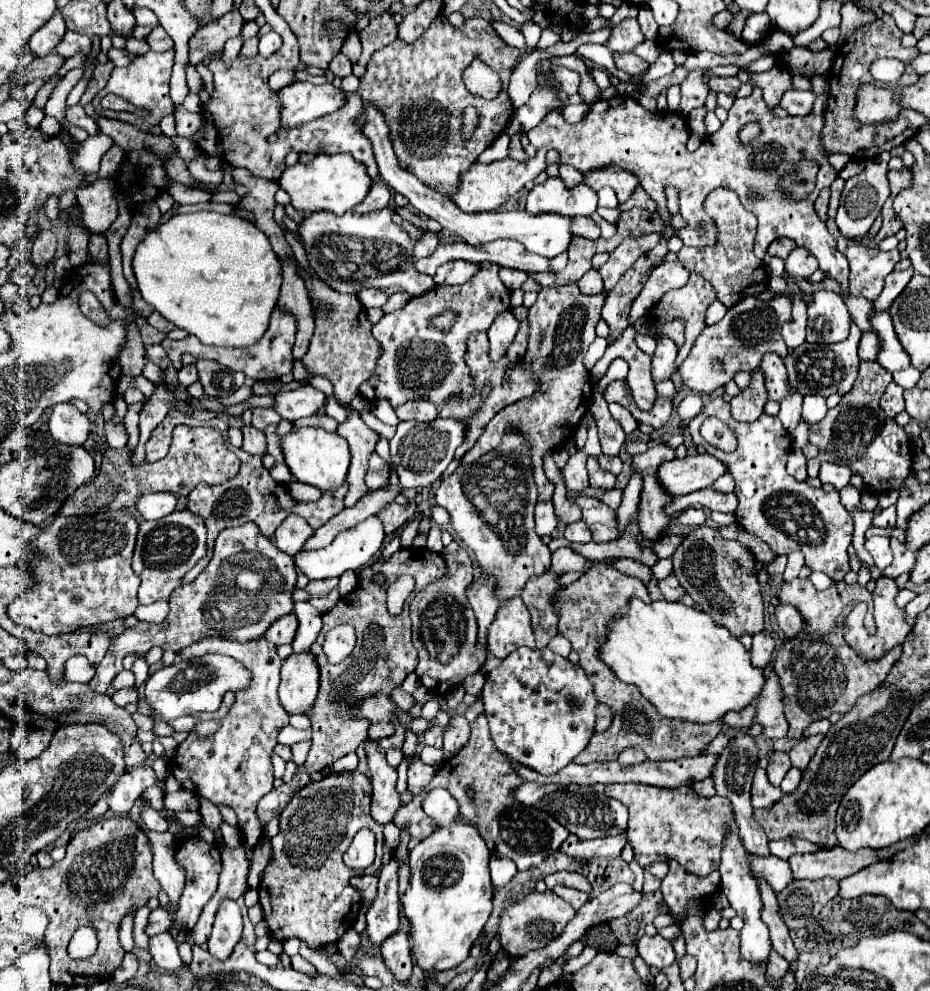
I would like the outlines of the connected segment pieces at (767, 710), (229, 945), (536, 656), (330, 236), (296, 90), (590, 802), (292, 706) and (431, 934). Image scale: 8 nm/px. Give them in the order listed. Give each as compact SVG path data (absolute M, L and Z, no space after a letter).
M771 672L755 706L757 706L757 722L761 722L765 728L763 734L767 738L785 738L789 726L783 714L781 686L779 686L779 678L775 672Z
M223 900L215 916L213 932L207 942L209 954L217 960L227 960L235 944L241 940L241 930L243 930L243 918L239 904L235 900Z
M519 648L511 652L495 670L485 676L481 700L495 748L509 756L513 762L523 764L543 776L557 774L563 766L567 766L579 752L585 750L589 738L595 732L595 708L599 702L585 670L551 652L549 648Z
M393 208L369 214L349 210L343 216L313 212L299 224L299 234L313 274L341 294L359 294L363 288L371 286L381 290L399 286L409 296L421 296L433 288L431 276L413 270L413 248L423 230L403 220Z
M295 82L279 90L279 98L283 126L287 128L331 114L345 104L345 92L333 84L315 86L311 82Z
M525 782L515 790L515 798L527 806L535 806L551 814L561 826L569 830L569 834L575 834L581 840L617 836L627 830L627 808L623 802L607 798L605 794L597 794L591 786L539 786L535 782Z
M293 652L283 660L279 700L289 714L305 714L311 710L319 690L319 666L315 656L307 652Z
M446 789L427 792L421 808L427 816L435 818L441 828L409 852L411 878L401 904L403 916L409 920L407 934L411 938L413 962L425 972L443 972L457 968L469 956L473 942L481 936L491 914L491 852L471 824L457 822L459 808Z

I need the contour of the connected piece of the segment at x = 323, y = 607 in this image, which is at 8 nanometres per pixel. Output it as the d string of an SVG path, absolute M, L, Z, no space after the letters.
M335 588L326 596L326 598L311 598L308 602L317 608L321 614L324 614L331 610L341 598L340 593L337 588Z

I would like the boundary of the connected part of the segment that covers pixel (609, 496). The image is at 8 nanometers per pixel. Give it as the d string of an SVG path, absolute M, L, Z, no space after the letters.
M613 488L613 490L609 490L609 492L605 492L603 494L603 502L611 508L611 510L617 510L619 508L619 504L621 504L621 490L617 490L617 488Z

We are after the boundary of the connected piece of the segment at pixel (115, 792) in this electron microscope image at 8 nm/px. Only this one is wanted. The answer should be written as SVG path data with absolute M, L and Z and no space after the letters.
M143 764L139 768L131 768L127 770L119 782L115 782L115 786L109 790L107 796L107 804L109 810L113 814L127 814L133 806L133 802L149 788L155 784L155 772L151 766Z

